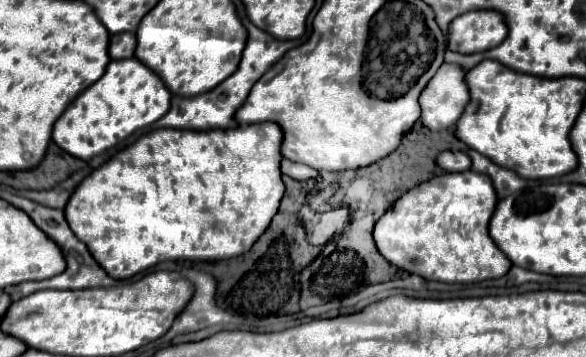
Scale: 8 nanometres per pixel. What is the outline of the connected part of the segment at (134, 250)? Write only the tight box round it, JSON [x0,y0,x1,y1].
[65,122,285,280]

